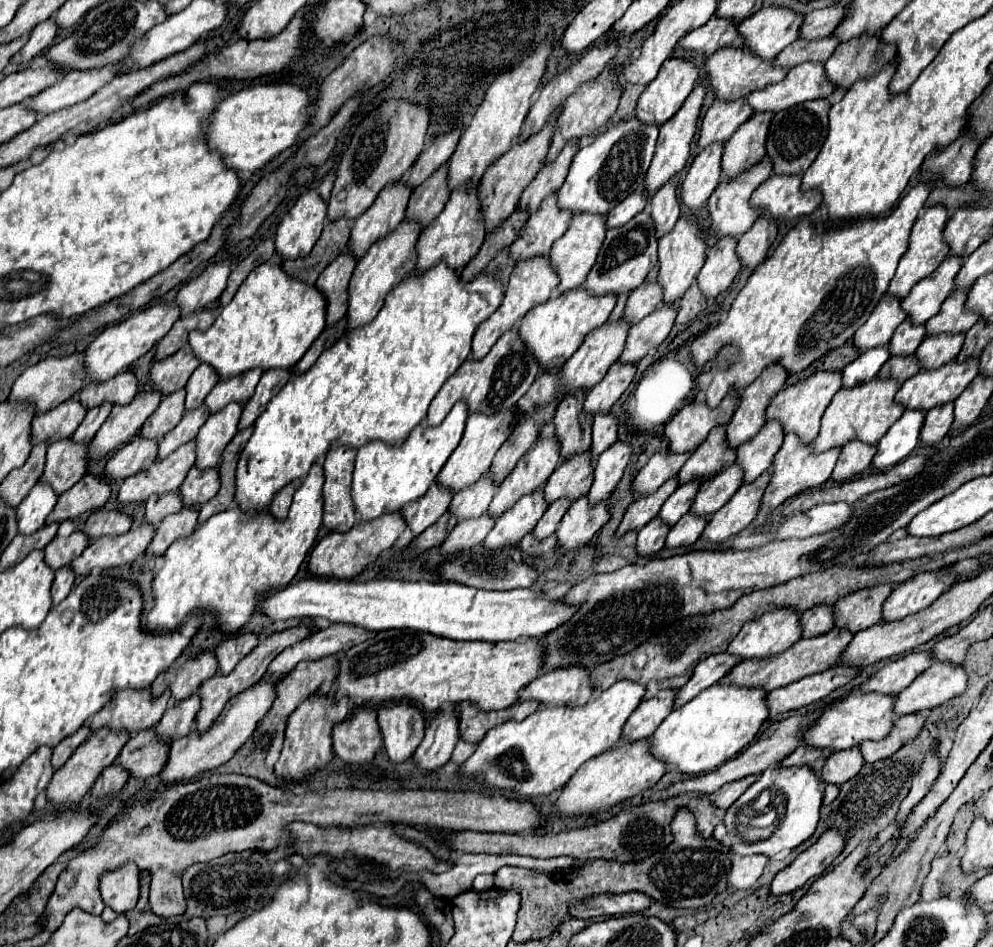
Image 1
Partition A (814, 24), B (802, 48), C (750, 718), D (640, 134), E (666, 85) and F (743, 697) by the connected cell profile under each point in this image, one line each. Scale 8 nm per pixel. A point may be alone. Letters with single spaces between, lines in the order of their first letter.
A
B
C F
D
E

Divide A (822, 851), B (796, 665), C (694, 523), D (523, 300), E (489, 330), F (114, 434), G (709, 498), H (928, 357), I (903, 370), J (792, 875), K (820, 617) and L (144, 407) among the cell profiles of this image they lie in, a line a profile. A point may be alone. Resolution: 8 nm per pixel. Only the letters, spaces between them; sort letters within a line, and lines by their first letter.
A J
B
C
D E
F L
G
H
I
K

